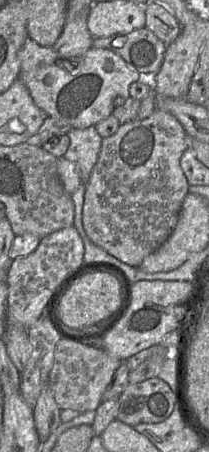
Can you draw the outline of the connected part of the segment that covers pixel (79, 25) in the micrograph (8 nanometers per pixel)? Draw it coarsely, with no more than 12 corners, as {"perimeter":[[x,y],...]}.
{"perimeter":[[67,16],[51,47],[74,67],[92,47],[84,16]]}

